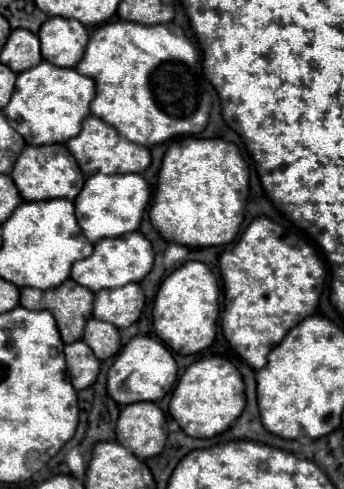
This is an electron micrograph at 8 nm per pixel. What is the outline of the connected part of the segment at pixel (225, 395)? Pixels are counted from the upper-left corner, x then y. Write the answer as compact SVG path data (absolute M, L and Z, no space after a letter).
M212 355L202 357L184 371L178 385L172 391L168 411L178 421L186 435L208 439L218 433L224 433L240 417L244 403L246 397L240 371L228 359Z

